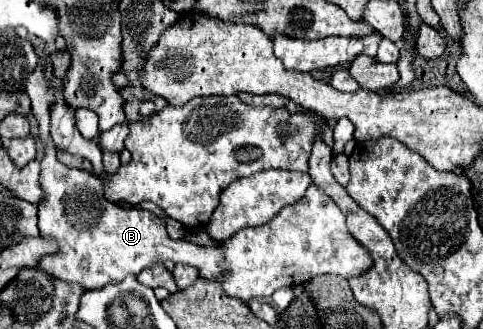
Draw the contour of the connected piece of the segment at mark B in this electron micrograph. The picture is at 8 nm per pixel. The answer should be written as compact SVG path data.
M33 38L33 48L35 48L35 54L39 56L39 62L37 62L35 70L29 74L25 90L31 98L33 116L39 124L39 138L45 144L45 156L41 160L41 178L39 180L41 180L41 186L47 196L39 204L39 230L43 236L51 236L59 242L59 252L53 256L45 256L39 264L41 270L45 270L49 276L59 278L69 284L81 284L87 290L97 290L97 288L103 288L105 284L121 282L129 274L139 274L141 268L149 268L149 264L153 264L153 262L171 260L175 264L183 262L183 264L197 268L199 276L205 280L221 280L223 290L229 296L239 298L239 300L251 300L251 298L269 298L277 288L283 288L283 286L293 288L293 286L305 284L311 278L321 276L321 274L335 274L335 276L341 276L347 280L347 278L365 274L373 266L373 258L371 258L369 250L361 242L357 242L353 236L349 236L349 230L345 226L345 214L315 184L311 184L307 188L305 196L297 204L283 208L271 222L261 224L261 226L245 226L237 234L233 234L229 240L223 240L219 246L199 246L187 238L173 240L173 238L169 238L169 234L165 230L165 220L155 216L153 212L147 212L141 208L127 210L127 208L121 208L119 204L109 204L101 196L101 182L93 174L89 174L85 170L69 168L57 160L57 148L49 134L49 126L51 126L49 112L51 112L55 96L49 88L49 80L45 78L47 44L39 38Z

